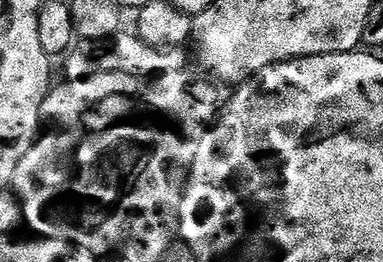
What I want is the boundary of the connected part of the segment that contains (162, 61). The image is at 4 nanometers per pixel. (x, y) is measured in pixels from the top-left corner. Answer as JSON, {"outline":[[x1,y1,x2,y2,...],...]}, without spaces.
{"outline":[[121,30,110,38,101,40,77,39,63,57,64,76,69,80,85,80,94,78,94,74,130,74,141,78,169,76,171,72,187,69,190,52,187,47,159,48,150,46,135,31]]}

